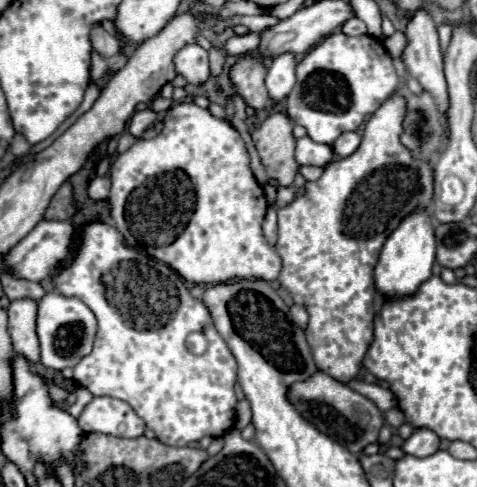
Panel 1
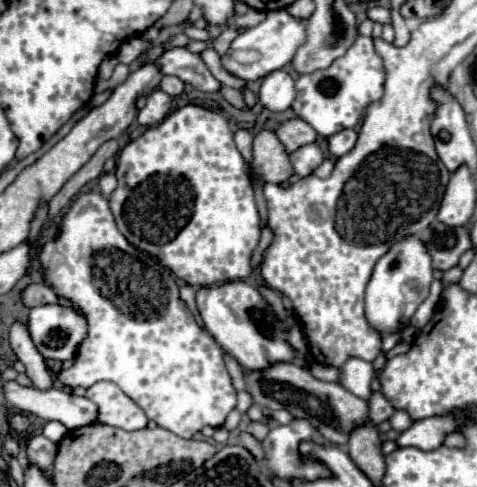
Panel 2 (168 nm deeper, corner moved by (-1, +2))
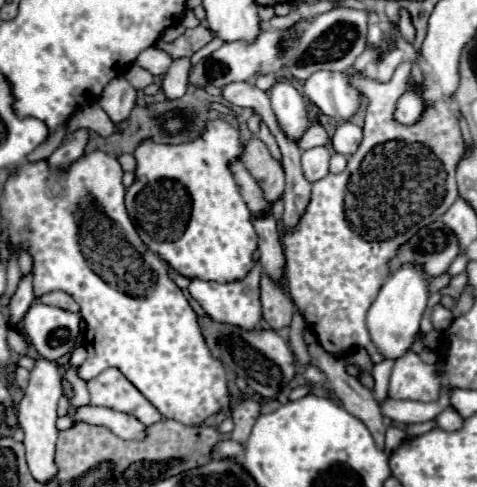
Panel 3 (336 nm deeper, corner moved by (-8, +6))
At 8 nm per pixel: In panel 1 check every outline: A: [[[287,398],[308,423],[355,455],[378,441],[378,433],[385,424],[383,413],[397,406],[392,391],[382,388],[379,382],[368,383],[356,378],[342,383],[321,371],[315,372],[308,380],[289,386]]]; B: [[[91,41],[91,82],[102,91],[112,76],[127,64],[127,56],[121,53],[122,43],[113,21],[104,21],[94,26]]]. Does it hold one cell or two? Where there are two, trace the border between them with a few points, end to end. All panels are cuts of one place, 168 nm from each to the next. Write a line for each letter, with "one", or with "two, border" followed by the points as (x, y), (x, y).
A: two, border (346, 385), (365, 395), (383, 412)
B: two, border (93, 51), (97, 51), (103, 57), (120, 53)

